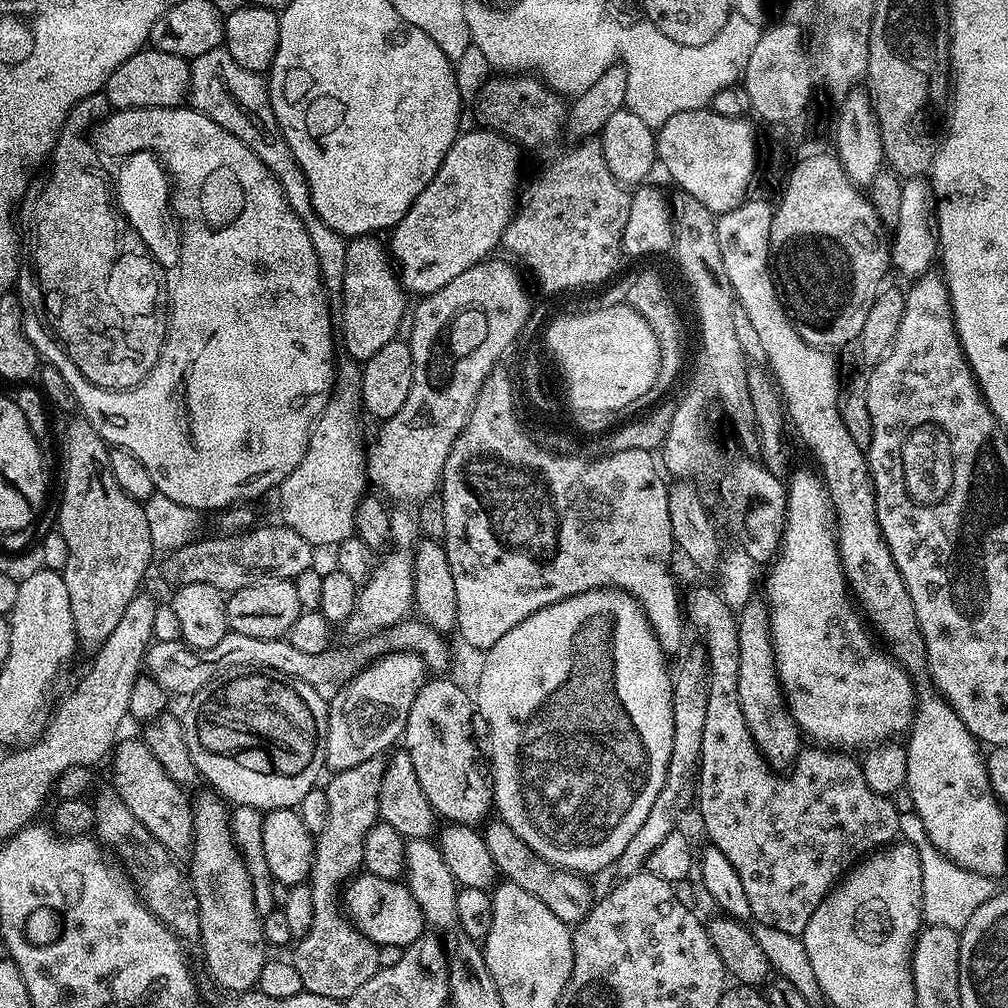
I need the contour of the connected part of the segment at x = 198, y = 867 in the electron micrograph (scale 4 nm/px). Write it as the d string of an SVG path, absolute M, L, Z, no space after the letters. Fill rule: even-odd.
M197 799L194 804L190 879L198 898L198 943L204 947L204 964L218 987L225 988L228 994L239 994L253 991L259 985L266 959L264 922L256 913L252 879L228 825L229 809L219 799L216 800Z

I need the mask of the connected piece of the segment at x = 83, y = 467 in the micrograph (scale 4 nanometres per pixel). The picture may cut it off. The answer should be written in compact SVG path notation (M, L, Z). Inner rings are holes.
M83 418L68 428L64 436L64 497L60 500L60 525L58 531L66 540L68 557L62 571L70 596L70 610L75 612L76 632L81 641L99 646L122 619L126 606L141 591L144 575L152 564L154 553L150 542L150 529L146 526L146 514L141 501L123 492L111 472L109 445Z

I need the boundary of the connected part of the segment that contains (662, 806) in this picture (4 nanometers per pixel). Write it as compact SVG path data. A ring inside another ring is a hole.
M689 647L683 653L684 661L680 669L675 669L672 682L673 745L670 746L670 762L666 766L666 782L646 814L646 822L638 826L634 838L626 845L626 850L618 854L614 865L617 877L633 876L647 865L650 854L667 836L677 831L680 819L688 807L693 807L700 779L700 759L702 758L702 730L706 727L706 702L708 701L708 656L703 647ZM688 652L688 653L687 653Z

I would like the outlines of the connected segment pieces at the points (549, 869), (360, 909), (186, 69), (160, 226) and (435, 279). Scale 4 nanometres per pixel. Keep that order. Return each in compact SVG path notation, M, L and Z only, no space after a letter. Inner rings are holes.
M492 819L483 825L482 835L486 842L486 850L490 850L490 858L494 858L497 873L505 881L522 886L522 890L530 890L534 898L546 902L546 906L550 906L551 912L558 914L558 918L562 918L564 924L579 924L594 903L592 888L584 881L587 879L579 873L569 872L567 868L559 868L557 864L546 862L538 853L530 850L530 846L526 846L522 838L514 834L514 830L510 830L505 820Z
M369 872L353 875L343 889L342 904L346 909L347 919L350 921L352 927L366 938L374 941L377 946L385 944L386 946L398 946L405 949L408 945L414 943L419 936L425 935L426 925L424 915L418 906L418 902L414 902L414 894L410 894L407 883L400 880L378 878Z
M145 46L135 52L104 84L113 109L122 108L178 108L189 99L190 64L183 56L166 54L162 50Z
M152 151L133 152L121 161L121 168L114 182L116 200L124 205L127 218L136 233L140 234L143 244L153 252L154 258L164 267L176 260L176 230L172 226L175 215L172 203L172 188L167 169L160 158Z
M487 130L479 131L461 131L450 150L446 150L446 158L442 158L438 174L430 178L430 186L426 186L426 190L414 198L410 210L406 210L404 217L391 229L391 259L398 269L401 284L409 293L417 292L417 297L423 298L442 290L442 286L446 286L446 282L454 282L458 274L489 259L493 255L492 251L503 241L506 226L512 220L518 203L516 179L520 176L521 153L517 145L504 136Z

